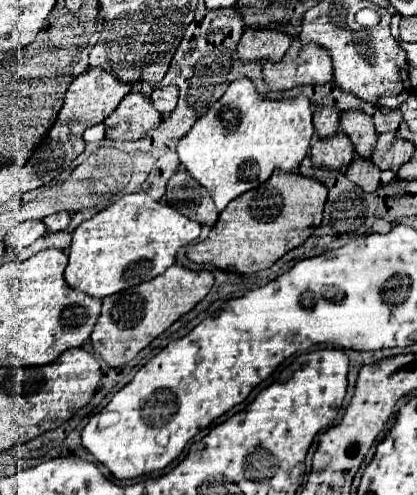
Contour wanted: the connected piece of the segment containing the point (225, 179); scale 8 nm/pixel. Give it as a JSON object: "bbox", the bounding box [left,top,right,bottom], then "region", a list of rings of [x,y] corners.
{"bbox":[177,76,313,212],"region":[[[239,76],[233,84],[229,84],[227,92],[207,110],[205,116],[201,116],[193,128],[179,140],[177,154],[185,170],[193,178],[201,182],[215,200],[215,206],[219,212],[225,210],[225,206],[241,196],[247,190],[257,188],[263,184],[275,168],[281,170],[295,170],[301,160],[307,156],[309,144],[313,136],[313,122],[311,122],[311,102],[305,94],[299,94],[297,98],[289,100],[271,100],[255,90],[255,84],[247,76]]]}

